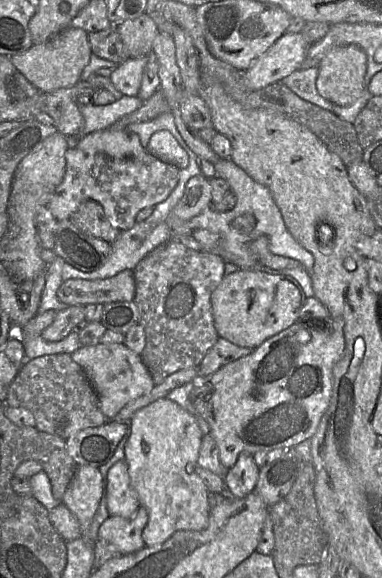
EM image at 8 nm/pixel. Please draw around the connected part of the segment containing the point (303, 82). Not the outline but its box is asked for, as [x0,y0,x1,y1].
[281,66,346,118]

